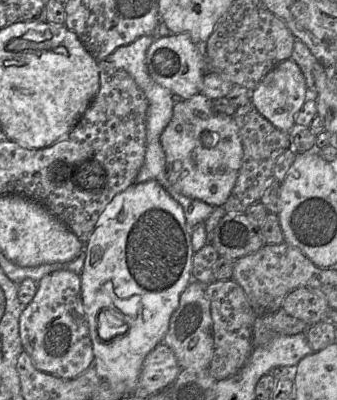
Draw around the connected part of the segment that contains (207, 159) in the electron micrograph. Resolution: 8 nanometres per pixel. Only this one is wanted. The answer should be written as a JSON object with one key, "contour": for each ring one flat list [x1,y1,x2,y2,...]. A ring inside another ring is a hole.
{"contour":[[196,94,174,104,172,118,161,134,160,142,166,159,167,178,177,192,212,207,224,205,236,183,243,157,240,134,232,116,216,112,211,99]]}

